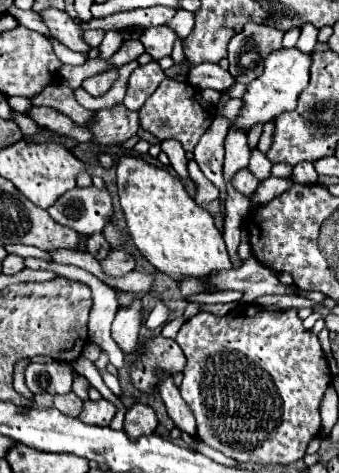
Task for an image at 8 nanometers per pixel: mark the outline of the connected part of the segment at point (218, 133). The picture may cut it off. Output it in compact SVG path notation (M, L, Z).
M216 116L210 130L200 138L194 148L194 160L198 162L204 176L216 184L218 190L226 188L222 164L224 164L224 138L228 130L228 120L224 116Z

